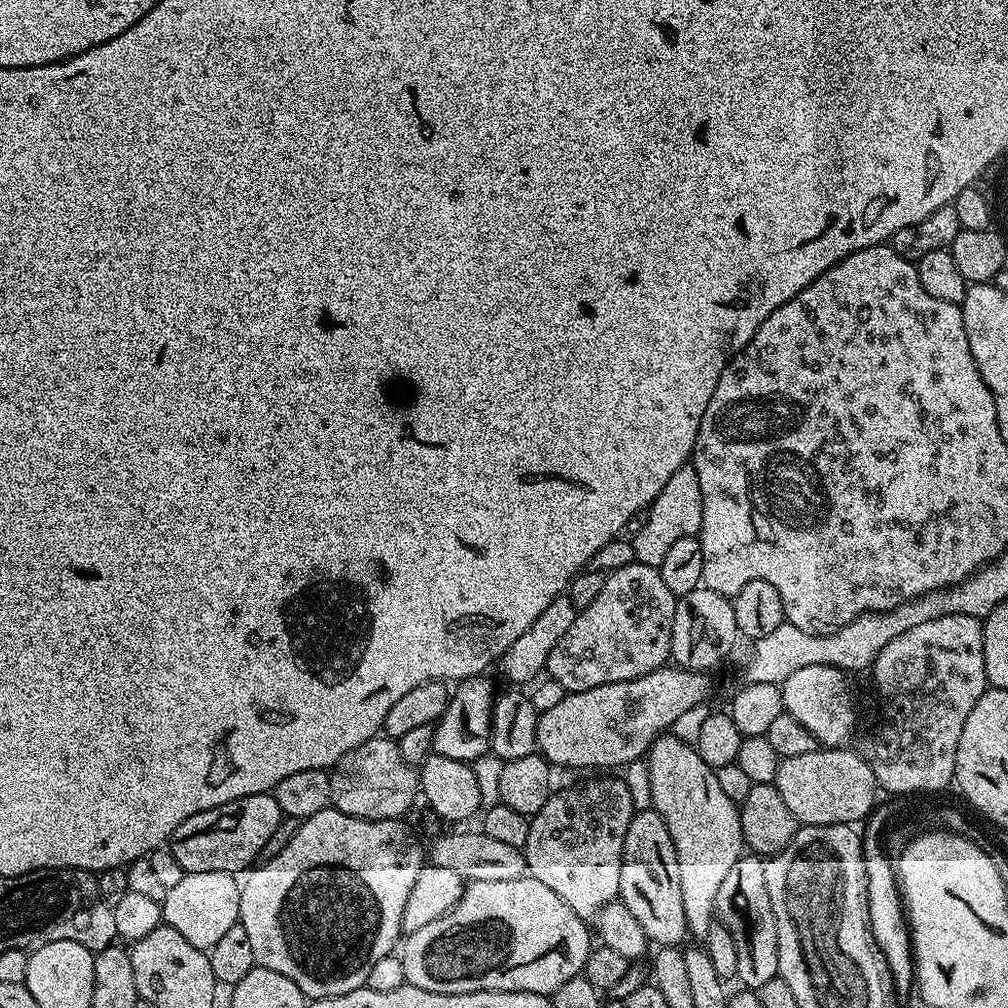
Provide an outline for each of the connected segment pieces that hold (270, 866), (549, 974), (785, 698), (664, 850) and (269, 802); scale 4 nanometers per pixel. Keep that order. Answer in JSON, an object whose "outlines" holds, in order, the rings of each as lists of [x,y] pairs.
{"outlines":[[[[334,807],[323,808],[309,820],[301,823],[300,829],[290,838],[290,843],[282,849],[278,858],[270,858],[265,864],[257,863],[243,877],[240,885],[240,924],[250,937],[250,946],[254,950],[254,958],[259,967],[274,970],[274,974],[283,974],[290,978],[298,990],[309,1001],[330,998],[338,994],[350,994],[350,990],[358,990],[367,985],[370,970],[382,958],[393,955],[394,949],[402,940],[402,910],[406,907],[406,898],[410,889],[418,878],[418,870],[422,870],[426,863],[426,852],[420,849],[420,840],[412,833],[407,819],[399,820],[363,820],[350,814],[342,814]]],[[[525,874],[518,878],[510,878],[510,882],[471,881],[465,887],[462,898],[446,915],[430,922],[430,926],[422,926],[422,930],[414,930],[403,937],[402,947],[399,949],[398,955],[402,962],[402,970],[406,970],[407,983],[418,986],[422,990],[430,990],[438,994],[533,992],[539,996],[551,997],[552,992],[558,990],[558,986],[562,986],[562,982],[570,982],[570,978],[583,973],[584,963],[588,960],[588,953],[594,947],[594,940],[591,939],[593,940],[593,937],[590,935],[590,928],[585,920],[578,918],[578,914],[574,914],[574,910],[570,910],[570,906],[566,906],[566,902],[562,902],[562,898],[558,898],[558,894],[554,894],[554,890],[550,890],[550,886],[546,886],[534,879],[533,876]]],[[[805,666],[803,670],[794,670],[790,678],[786,678],[780,685],[782,702],[785,712],[789,712],[815,738],[817,745],[826,748],[838,748],[849,743],[852,731],[856,728],[856,704],[852,701],[852,684],[849,673],[843,668],[834,666]]],[[[653,810],[637,811],[626,830],[618,900],[634,914],[638,926],[642,926],[653,945],[680,946],[685,943],[683,940],[689,933],[682,908],[682,886],[678,882],[678,854],[666,822]]],[[[267,792],[254,794],[246,798],[238,798],[234,802],[226,802],[217,808],[202,808],[198,814],[184,817],[182,826],[175,828],[168,837],[166,847],[174,854],[174,858],[178,858],[178,866],[182,866],[185,872],[222,870],[240,874],[257,863],[262,846],[266,846],[266,841],[274,835],[274,830],[278,830],[278,822],[281,819],[280,807],[272,795]]]]}

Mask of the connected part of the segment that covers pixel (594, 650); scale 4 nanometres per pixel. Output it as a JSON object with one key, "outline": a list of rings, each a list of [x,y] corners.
{"outline":[[[628,538],[606,542],[606,546],[590,558],[589,569],[616,569],[605,575],[598,598],[577,611],[574,626],[570,626],[558,646],[550,650],[547,675],[558,682],[565,693],[574,688],[594,690],[594,686],[642,678],[669,663],[678,598],[667,588],[666,582],[662,582],[659,568],[635,563],[635,559],[634,546]]]}

